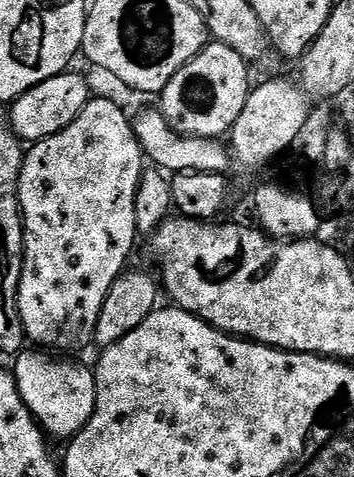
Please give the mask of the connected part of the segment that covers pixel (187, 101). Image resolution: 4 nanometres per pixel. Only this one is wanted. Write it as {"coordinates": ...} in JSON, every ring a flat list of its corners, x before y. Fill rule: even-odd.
{"coordinates":[[215,42,205,43,197,54,178,74,170,78,170,82,159,93,158,107,163,112,166,122,183,136,201,136,207,140,224,138,231,133,234,122,238,122,238,114,242,114,242,106,246,106,246,98,250,91,248,84,249,61,242,58,230,46]]}

